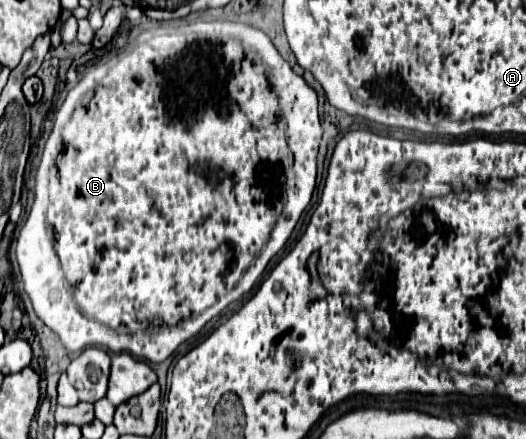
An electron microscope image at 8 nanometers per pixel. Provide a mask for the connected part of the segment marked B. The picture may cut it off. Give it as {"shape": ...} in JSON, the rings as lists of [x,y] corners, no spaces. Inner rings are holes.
{"shape":[[[215,20],[215,22],[197,22],[193,26],[187,26],[187,28],[179,28],[179,32],[173,32],[173,34],[163,34],[163,36],[155,36],[147,42],[141,42],[133,48],[133,52],[129,52],[125,58],[121,58],[105,76],[103,80],[93,88],[93,90],[87,90],[85,96],[77,102],[77,106],[73,108],[69,120],[63,124],[63,128],[57,132],[51,132],[51,136],[47,138],[45,142],[45,150],[43,150],[43,162],[39,164],[39,170],[37,170],[37,184],[35,184],[35,200],[33,200],[33,206],[31,206],[31,212],[29,212],[29,218],[25,222],[25,226],[21,228],[19,232],[19,238],[17,238],[17,262],[19,262],[19,268],[21,268],[21,278],[23,278],[23,284],[25,284],[25,292],[33,304],[33,310],[37,314],[39,320],[43,320],[43,324],[61,340],[61,344],[73,354],[73,360],[81,354],[81,350],[89,348],[89,346],[99,346],[99,348],[107,348],[111,352],[129,352],[131,356],[137,356],[137,358],[145,358],[149,362],[163,362],[165,358],[169,358],[173,354],[173,350],[185,342],[187,338],[199,334],[199,330],[211,320],[222,313],[222,311],[232,302],[243,298],[260,280],[264,273],[271,258],[273,258],[287,242],[287,238],[291,236],[299,216],[301,216],[303,210],[307,208],[307,204],[311,202],[311,196],[313,196],[313,190],[315,190],[315,182],[317,182],[317,154],[319,154],[319,144],[321,144],[321,136],[323,136],[323,128],[321,128],[321,122],[319,122],[319,114],[317,114],[317,92],[305,82],[303,76],[295,74],[291,70],[291,66],[281,58],[281,54],[277,52],[277,48],[273,46],[273,42],[269,40],[269,36],[265,36],[261,30],[249,26],[249,24],[241,24],[241,22],[227,22],[227,20]],[[225,26],[247,26],[247,40],[243,38],[241,32],[235,32],[235,30],[229,30]],[[131,242],[139,242],[137,246],[137,252],[129,252],[129,244]]]}

